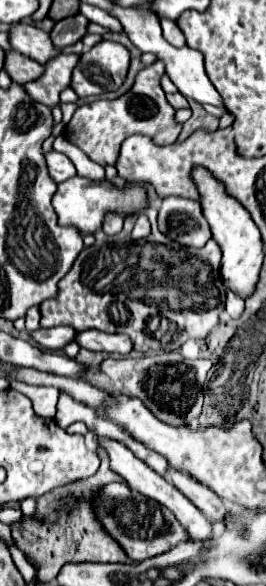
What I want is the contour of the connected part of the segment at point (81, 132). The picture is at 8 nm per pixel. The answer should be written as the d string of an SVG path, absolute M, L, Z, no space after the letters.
M158 58L154 64L142 68L136 74L132 88L116 100L96 100L90 104L82 104L76 108L70 124L64 130L68 142L78 146L92 162L100 166L114 166L120 156L120 144L132 134L146 134L158 146L174 144L182 124L176 122L176 110L164 96L160 86L160 78L164 74L164 62Z

